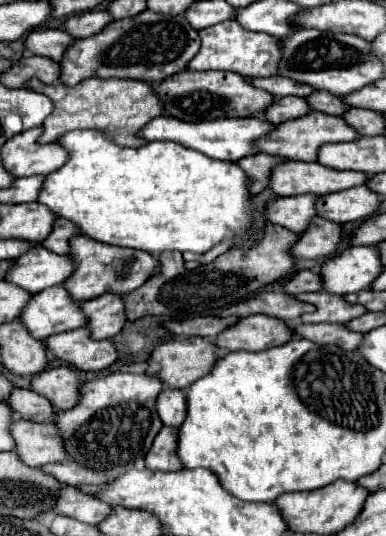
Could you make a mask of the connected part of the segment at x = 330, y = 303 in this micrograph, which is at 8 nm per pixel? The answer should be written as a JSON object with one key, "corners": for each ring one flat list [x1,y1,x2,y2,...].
{"corners":[[325,291,317,293,299,293,295,295,299,301,307,301,315,305,313,313,303,313,303,323,345,323,365,313,361,305,349,305,341,295,331,295]]}

